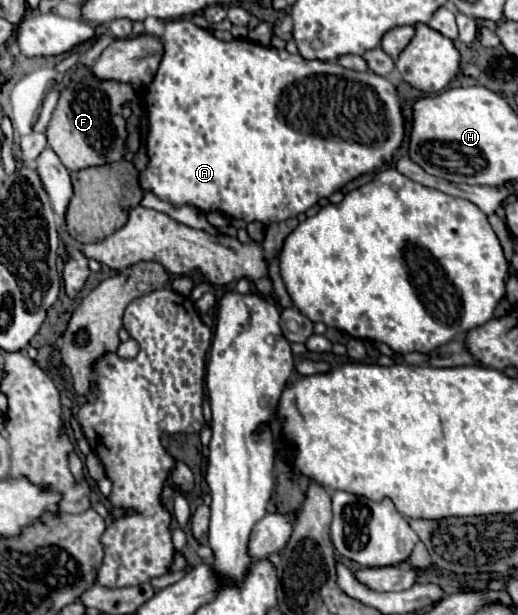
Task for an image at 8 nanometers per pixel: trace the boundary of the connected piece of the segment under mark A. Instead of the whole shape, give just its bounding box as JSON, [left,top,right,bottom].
[138,19,404,225]

